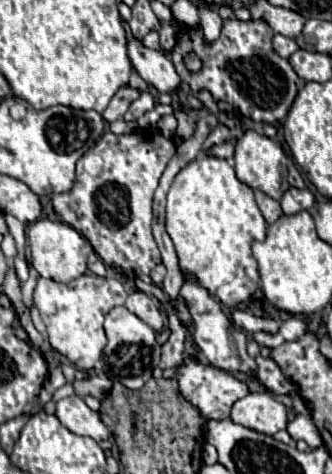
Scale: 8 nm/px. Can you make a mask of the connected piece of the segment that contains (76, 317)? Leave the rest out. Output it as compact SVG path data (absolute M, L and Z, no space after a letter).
M84 273L70 283L40 279L34 289L34 303L46 325L52 349L64 355L80 371L92 371L94 363L100 359L102 349L106 347L106 335L102 329L104 317L116 305L124 305L126 297L128 295L118 277L98 277L94 273Z

